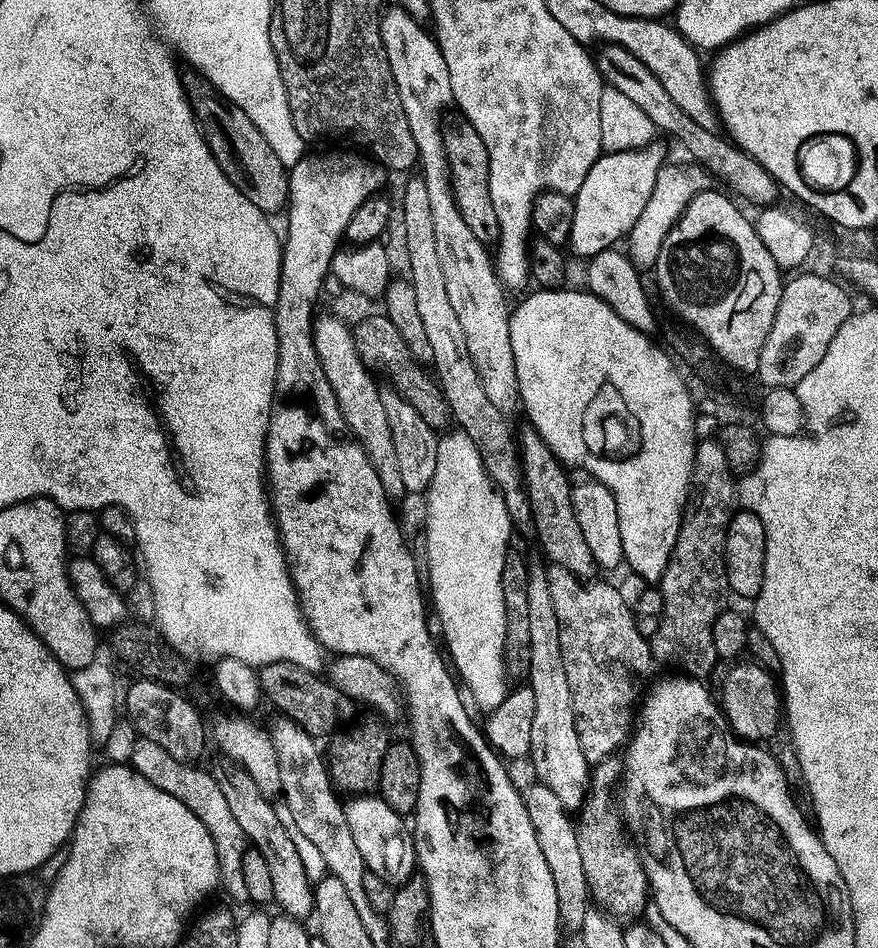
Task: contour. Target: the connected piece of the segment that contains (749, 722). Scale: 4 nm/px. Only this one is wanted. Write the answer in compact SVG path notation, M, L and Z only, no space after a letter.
M740 662L729 667L732 669L724 680L723 713L737 736L748 742L764 742L760 740L766 739L767 736L776 736L782 730L785 731L786 697L782 691L781 681L775 675L756 663L744 663Z

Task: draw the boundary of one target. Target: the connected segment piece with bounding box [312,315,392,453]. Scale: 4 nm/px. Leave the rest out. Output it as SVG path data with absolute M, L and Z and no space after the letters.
M321 315L315 321L312 337L318 350L320 369L324 371L325 381L340 407L344 416L347 431L352 431L357 441L369 453L376 452L380 447L391 445L392 432L388 428L388 415L384 405L384 392L376 385L376 380L369 367L358 356L355 350L353 329L344 325L336 316Z

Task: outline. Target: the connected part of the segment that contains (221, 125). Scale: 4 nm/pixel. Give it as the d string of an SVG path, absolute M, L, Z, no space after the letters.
M191 75L183 77L184 90L188 94L188 101L193 112L196 113L196 121L200 124L204 141L210 146L218 166L222 166L222 170L232 177L236 187L244 193L246 198L250 198L250 202L254 202L254 206L258 206L258 210L266 214L273 214L272 212L278 211L279 208L281 211L288 203L288 177L290 175L281 153L269 142L265 129L261 125L259 128L252 121L253 113L249 109L235 104L227 94L217 85L210 83L205 76Z

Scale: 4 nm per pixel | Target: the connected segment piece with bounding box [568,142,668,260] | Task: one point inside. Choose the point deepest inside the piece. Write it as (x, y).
(615, 194)

